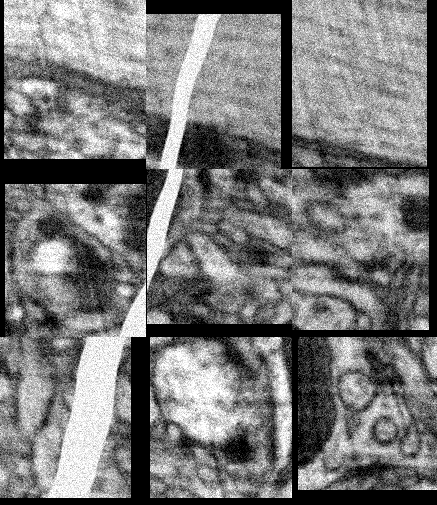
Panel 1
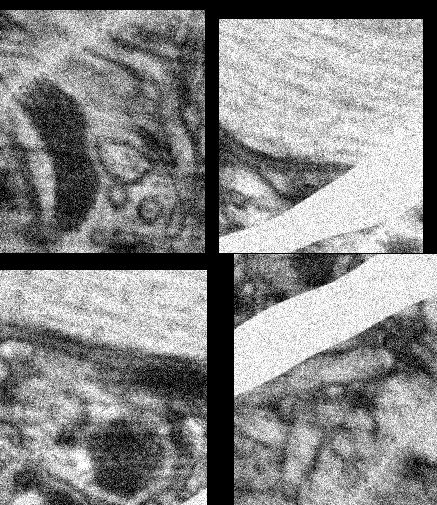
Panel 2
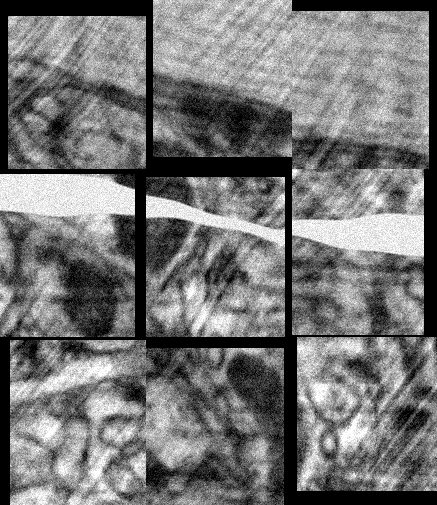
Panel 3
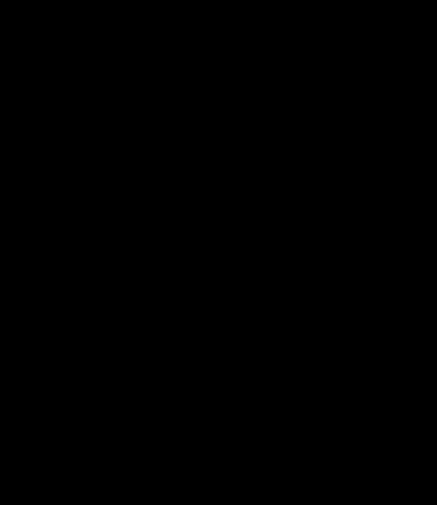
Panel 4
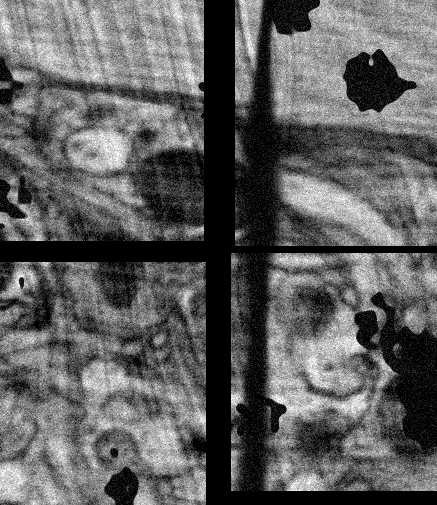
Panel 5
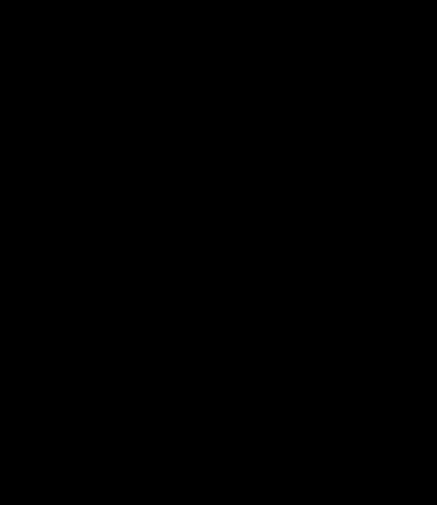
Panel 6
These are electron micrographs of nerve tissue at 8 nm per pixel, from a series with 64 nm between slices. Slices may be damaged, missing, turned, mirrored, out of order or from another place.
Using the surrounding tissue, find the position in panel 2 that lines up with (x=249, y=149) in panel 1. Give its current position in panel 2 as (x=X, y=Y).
(x=223, y=140)

